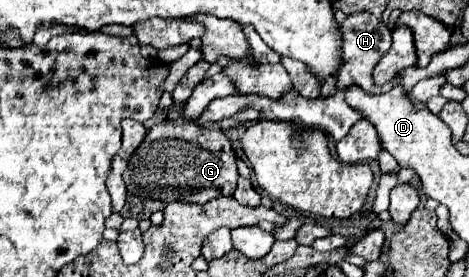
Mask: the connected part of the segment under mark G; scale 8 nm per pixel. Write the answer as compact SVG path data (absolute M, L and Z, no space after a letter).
M185 120L153 124L123 172L127 194L161 200L165 204L205 204L217 196L233 196L237 178L237 154L227 136L221 130L199 128Z

